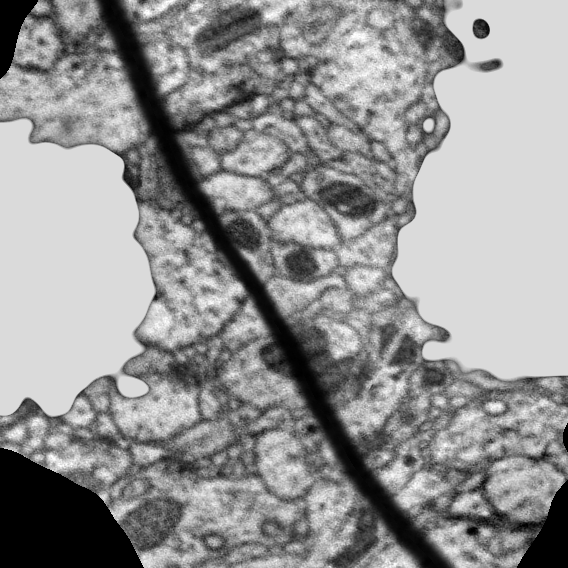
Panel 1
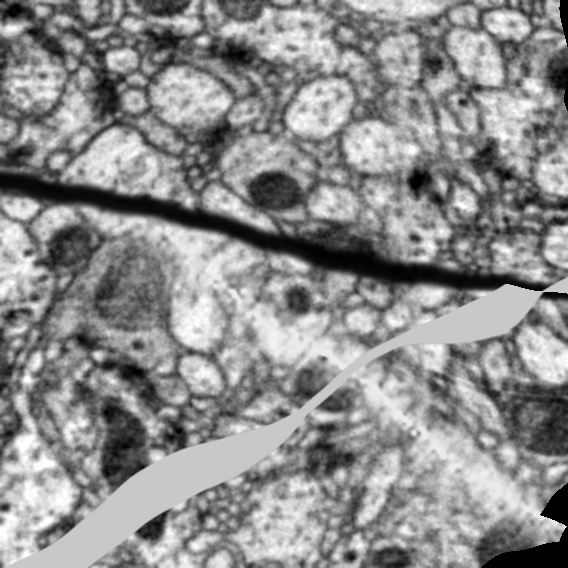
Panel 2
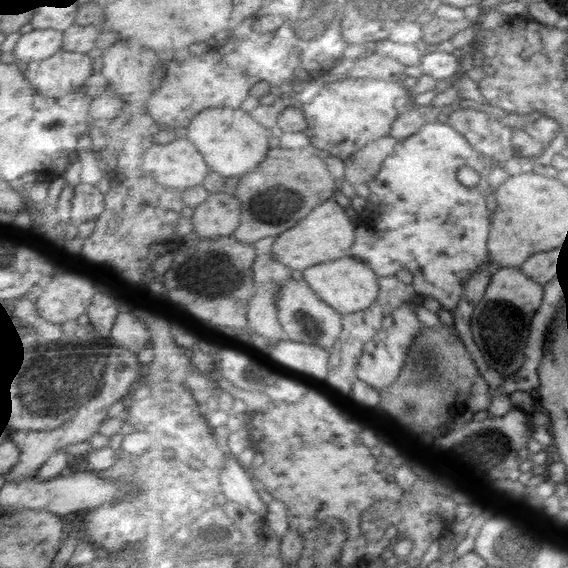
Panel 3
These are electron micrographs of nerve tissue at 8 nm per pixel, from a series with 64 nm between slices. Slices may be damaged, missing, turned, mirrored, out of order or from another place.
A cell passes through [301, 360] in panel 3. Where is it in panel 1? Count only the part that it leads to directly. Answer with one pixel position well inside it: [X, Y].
[304, 222]

